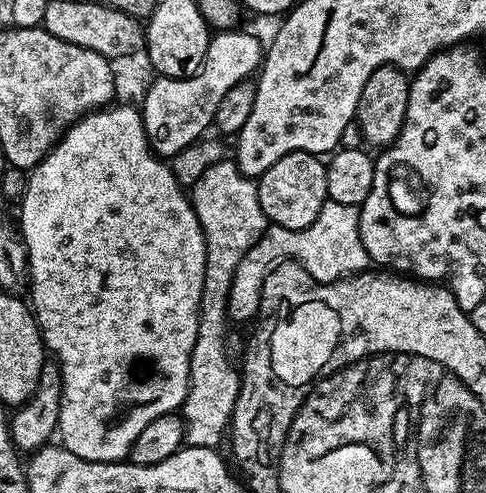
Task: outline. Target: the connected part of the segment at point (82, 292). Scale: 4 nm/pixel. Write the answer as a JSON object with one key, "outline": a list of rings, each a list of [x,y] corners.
{"outline":[[[112,103],[80,117],[44,155],[41,163],[37,163],[34,169],[26,174],[27,186],[23,189],[23,202],[19,205],[19,227],[17,226],[18,236],[27,252],[31,311],[39,325],[39,332],[43,334],[46,352],[59,353],[57,364],[63,380],[63,394],[57,430],[58,440],[63,448],[73,455],[97,463],[126,462],[130,458],[133,443],[137,443],[137,435],[141,435],[141,431],[145,431],[145,427],[149,427],[153,419],[182,410],[191,378],[193,343],[197,343],[199,304],[203,298],[207,254],[203,225],[197,219],[190,196],[174,177],[170,164],[151,148],[143,126],[142,112],[136,106],[134,109],[131,105],[119,104]]]}

